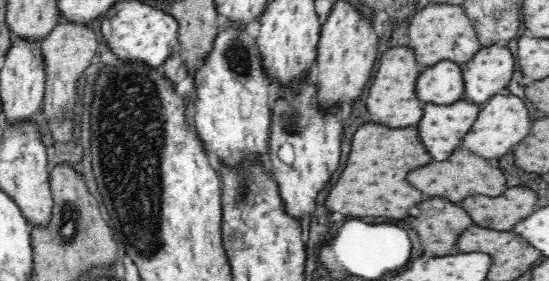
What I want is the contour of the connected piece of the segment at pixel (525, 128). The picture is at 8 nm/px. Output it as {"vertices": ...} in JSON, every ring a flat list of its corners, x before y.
{"vertices":[[503,92,492,96,485,106,481,106,481,114,477,116,477,122,473,124,471,132,465,136,463,146,473,150,475,154,491,160,491,158,501,158,507,152,513,150,531,130,531,118,525,108,525,102,521,98]]}

